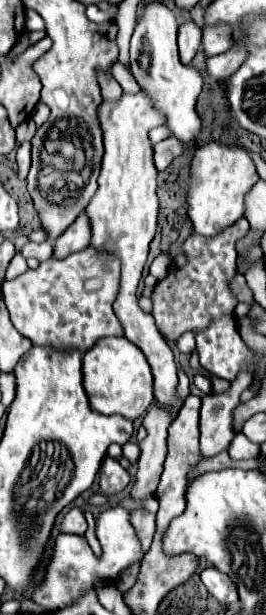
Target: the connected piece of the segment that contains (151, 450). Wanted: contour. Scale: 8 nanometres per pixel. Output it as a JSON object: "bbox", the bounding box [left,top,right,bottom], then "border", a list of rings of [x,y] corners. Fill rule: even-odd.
{"bbox":[131,404,175,500],"border":[[[153,404],[145,414],[143,426],[147,428],[147,438],[139,442],[139,448],[141,448],[139,472],[131,492],[135,500],[154,497],[159,476],[163,472],[165,452],[167,452],[167,430],[173,420],[175,420],[175,414],[173,410],[169,410],[169,406],[163,408],[159,404]]]}

